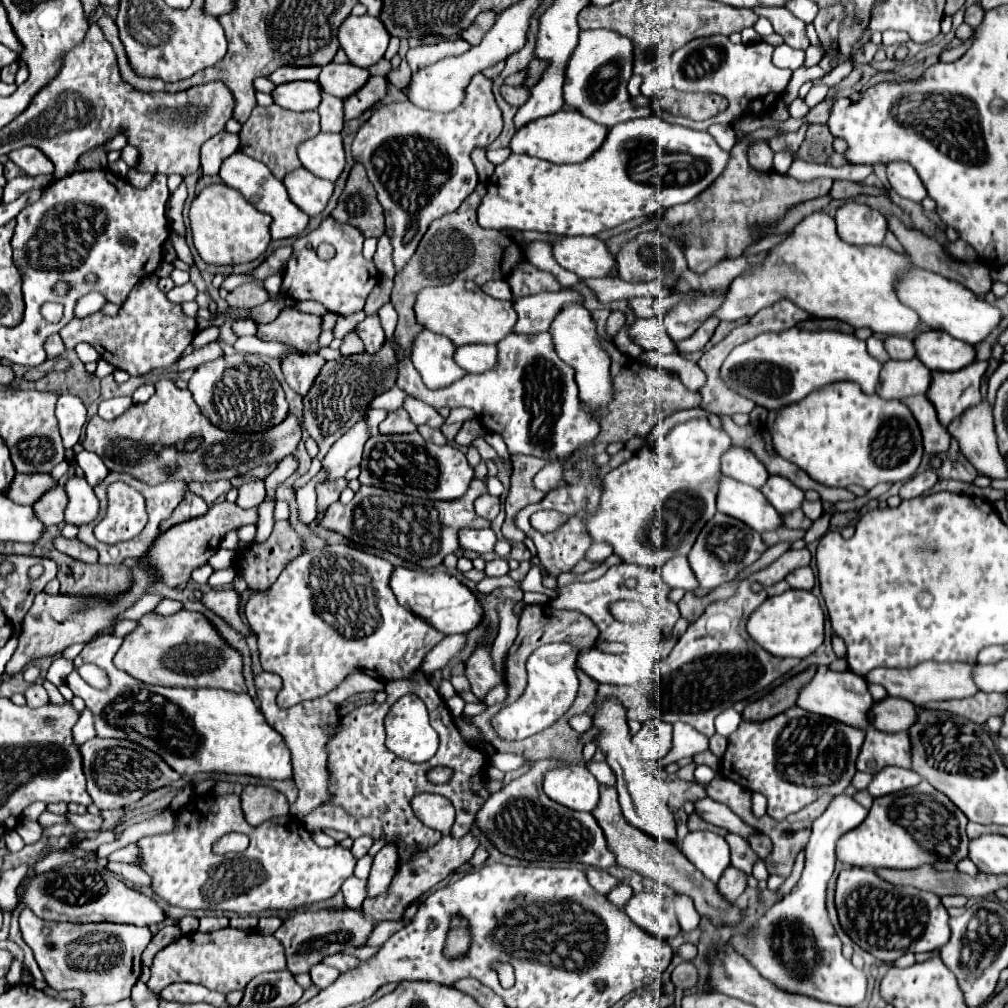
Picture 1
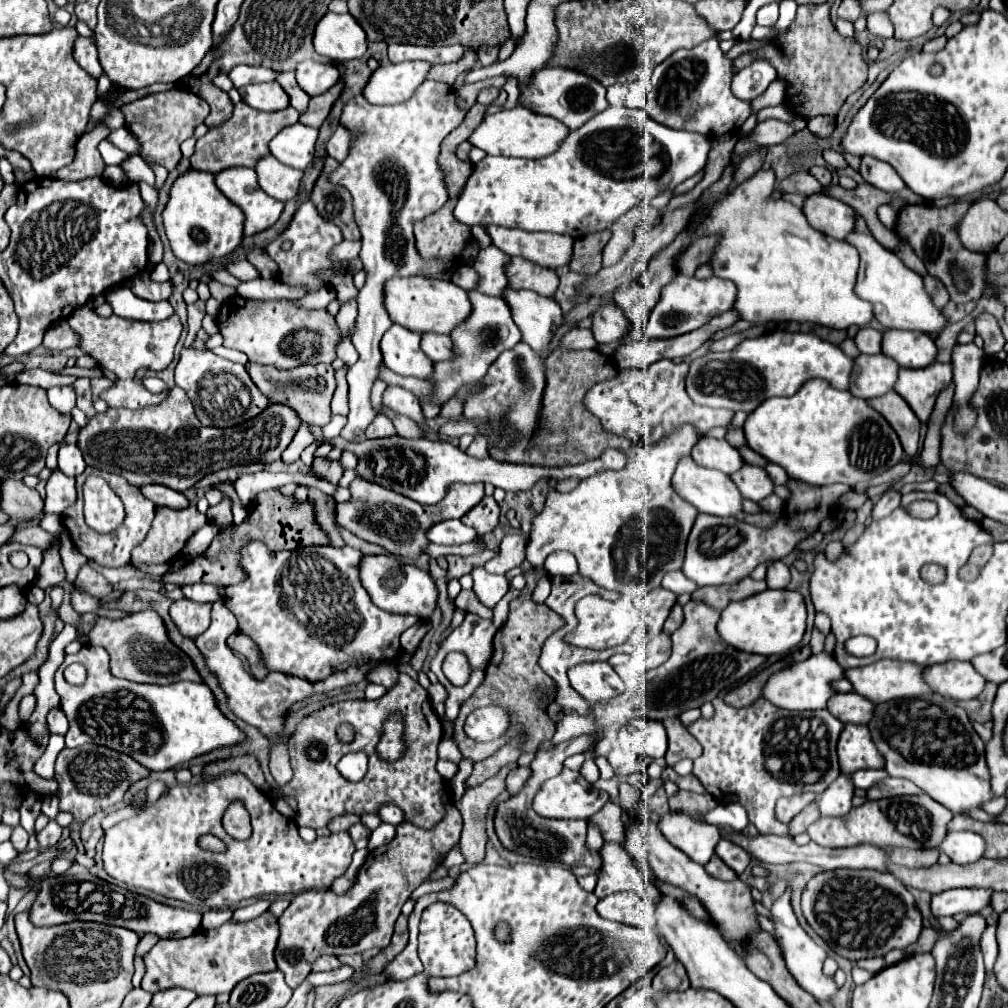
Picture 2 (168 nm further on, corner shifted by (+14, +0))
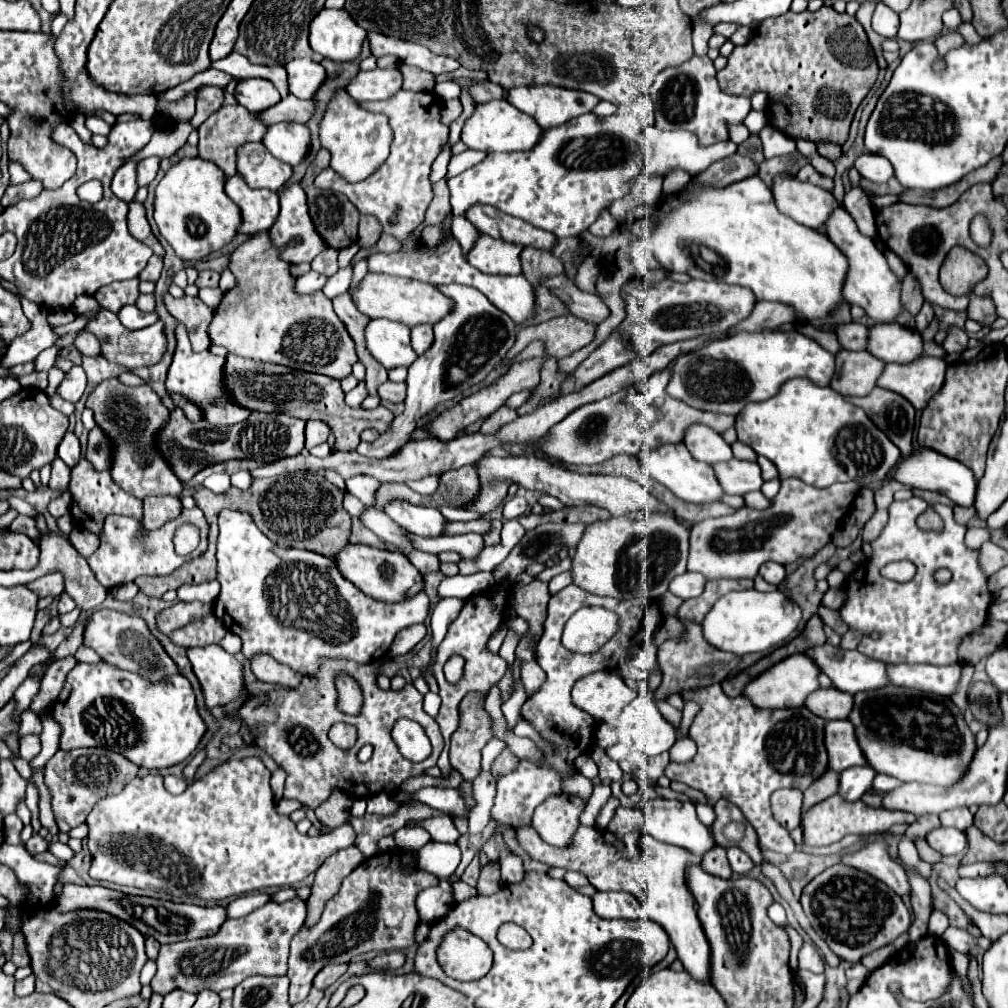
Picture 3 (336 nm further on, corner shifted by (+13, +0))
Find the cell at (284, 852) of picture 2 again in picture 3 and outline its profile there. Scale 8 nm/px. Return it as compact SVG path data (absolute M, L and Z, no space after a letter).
M245 757L217 765L205 777L189 783L181 795L167 793L161 775L133 779L119 795L101 799L87 817L89 849L93 853L89 875L119 885L165 891L175 897L191 895L205 901L221 901L265 887L295 885L315 873L329 855L355 843L355 829L351 825L337 827L317 837L301 835L287 815L275 811L269 777L271 773L259 757Z

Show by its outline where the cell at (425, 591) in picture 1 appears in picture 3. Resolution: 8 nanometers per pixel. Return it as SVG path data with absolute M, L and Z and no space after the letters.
M347 545L337 557L337 567L345 577L365 595L385 601L385 603L399 603L407 601L409 597L421 593L425 589L423 575L419 569L403 555L397 551L387 551L387 549L377 549L377 547L367 547L367 545Z

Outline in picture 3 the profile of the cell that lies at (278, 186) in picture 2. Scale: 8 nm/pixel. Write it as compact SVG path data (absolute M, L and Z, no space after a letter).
M249 143L237 151L237 171L253 189L279 191L293 175L291 165L277 161L263 143Z

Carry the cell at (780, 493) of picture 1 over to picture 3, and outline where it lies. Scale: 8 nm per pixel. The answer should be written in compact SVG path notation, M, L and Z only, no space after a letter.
M727 461L721 465L713 465L717 479L721 481L725 493L729 495L745 495L751 491L759 491L763 485L761 469L751 461Z

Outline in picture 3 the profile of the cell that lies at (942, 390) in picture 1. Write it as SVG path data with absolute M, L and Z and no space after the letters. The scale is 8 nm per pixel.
M919 357L909 365L887 363L877 385L903 395L915 409L925 409L929 399L943 387L947 363L939 357Z

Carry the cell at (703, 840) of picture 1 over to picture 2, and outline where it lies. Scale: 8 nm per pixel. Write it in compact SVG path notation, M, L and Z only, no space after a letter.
M668 811L656 823L660 833L690 859L706 865L714 855L716 843L720 841L720 829L714 825L702 825L682 811Z

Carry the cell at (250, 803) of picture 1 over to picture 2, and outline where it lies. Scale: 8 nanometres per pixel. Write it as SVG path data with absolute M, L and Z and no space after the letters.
M234 801L226 813L224 813L224 829L234 837L234 839L248 839L250 837L250 817L248 811L240 801Z

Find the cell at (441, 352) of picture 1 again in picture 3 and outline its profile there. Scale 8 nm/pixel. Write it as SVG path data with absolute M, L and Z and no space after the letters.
M373 319L365 329L367 349L385 367L409 367L419 357L411 347L411 329L401 323Z

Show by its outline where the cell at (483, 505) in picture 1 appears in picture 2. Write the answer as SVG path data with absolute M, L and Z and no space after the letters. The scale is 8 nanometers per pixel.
M484 497L474 509L470 509L462 517L462 521L466 525L470 525L472 529L476 529L476 533L482 537L482 535L488 535L496 529L498 517L500 517L500 509L498 509L496 501L492 497Z

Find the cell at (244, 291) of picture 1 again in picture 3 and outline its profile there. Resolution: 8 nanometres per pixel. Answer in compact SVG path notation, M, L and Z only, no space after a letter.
M201 271L195 285L201 287L217 287L219 285L219 273L217 271Z

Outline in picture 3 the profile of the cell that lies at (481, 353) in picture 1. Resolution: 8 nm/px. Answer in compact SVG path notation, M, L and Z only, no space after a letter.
M417 325L411 329L411 347L417 355L423 355L433 345L433 327L431 325Z

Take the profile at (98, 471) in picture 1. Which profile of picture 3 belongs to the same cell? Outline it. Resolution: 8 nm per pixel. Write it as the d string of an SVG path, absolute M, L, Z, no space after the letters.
M65 433L59 449L57 449L57 457L65 461L67 467L75 467L81 459L81 445L79 445L79 439L75 437L75 433Z

